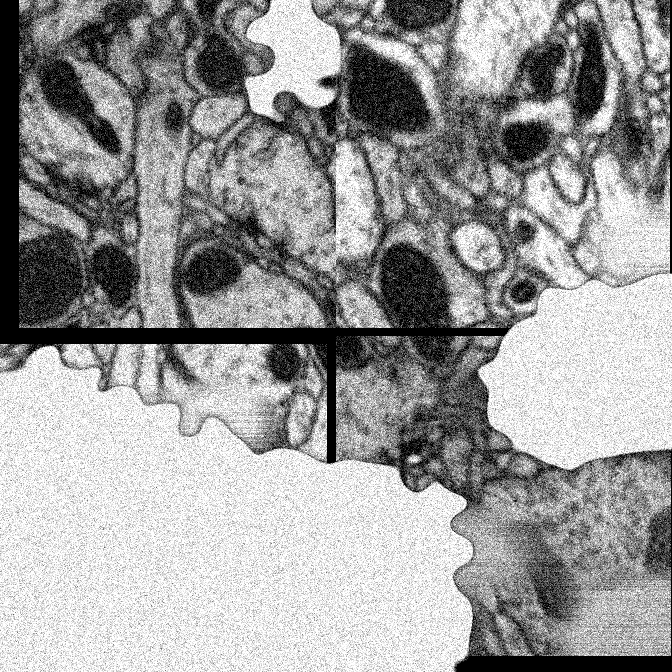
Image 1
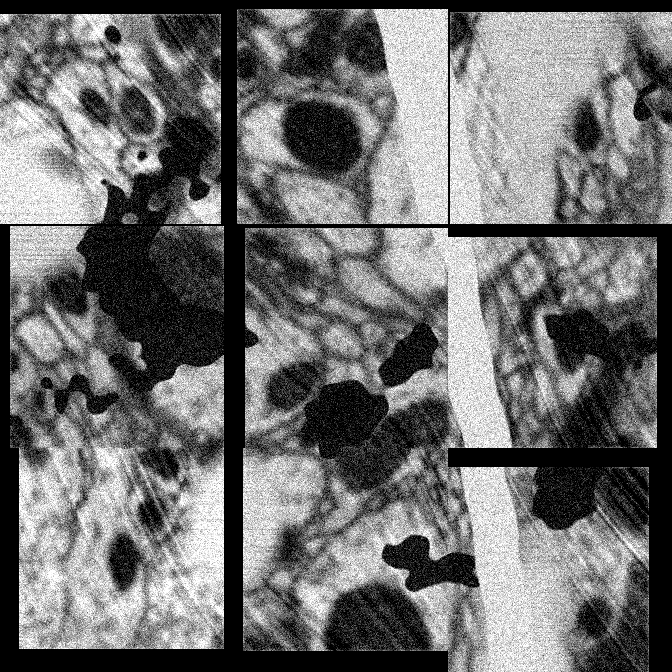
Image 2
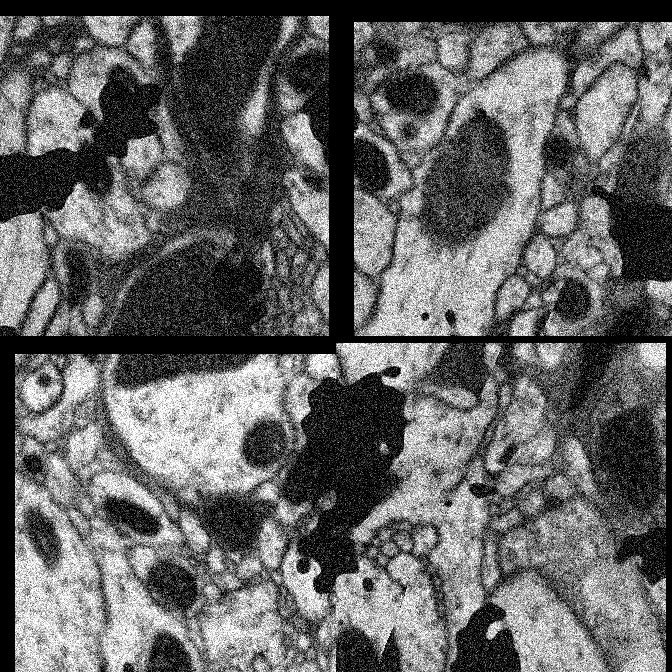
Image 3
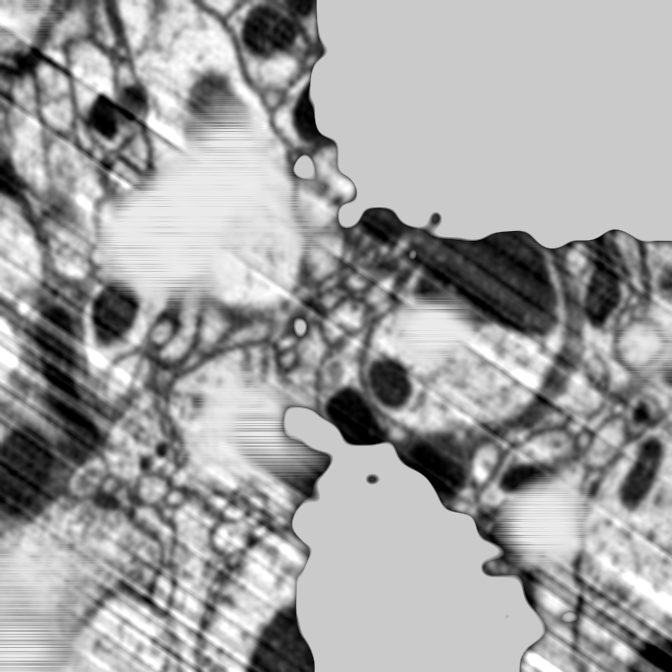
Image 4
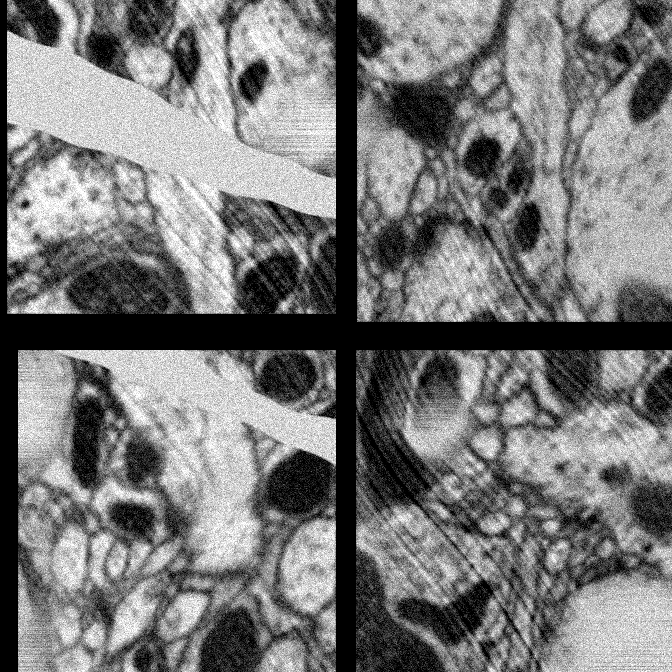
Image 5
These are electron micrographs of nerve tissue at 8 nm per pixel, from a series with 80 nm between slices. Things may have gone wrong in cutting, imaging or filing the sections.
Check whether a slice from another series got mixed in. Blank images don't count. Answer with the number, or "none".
none

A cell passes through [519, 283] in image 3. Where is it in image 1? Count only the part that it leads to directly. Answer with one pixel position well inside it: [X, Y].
[475, 243]

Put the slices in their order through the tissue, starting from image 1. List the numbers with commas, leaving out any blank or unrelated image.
1, 5, 2, 4, 3

